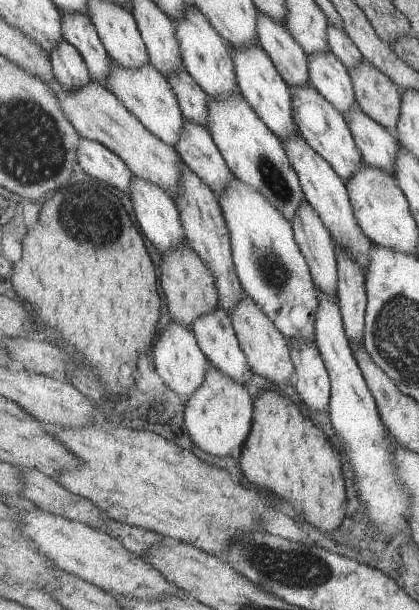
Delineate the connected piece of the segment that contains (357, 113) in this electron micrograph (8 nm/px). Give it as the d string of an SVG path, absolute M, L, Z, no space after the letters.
M359 105L346 115L346 121L350 123L357 146L362 151L362 160L395 175L395 160L400 146L395 131L381 126Z

